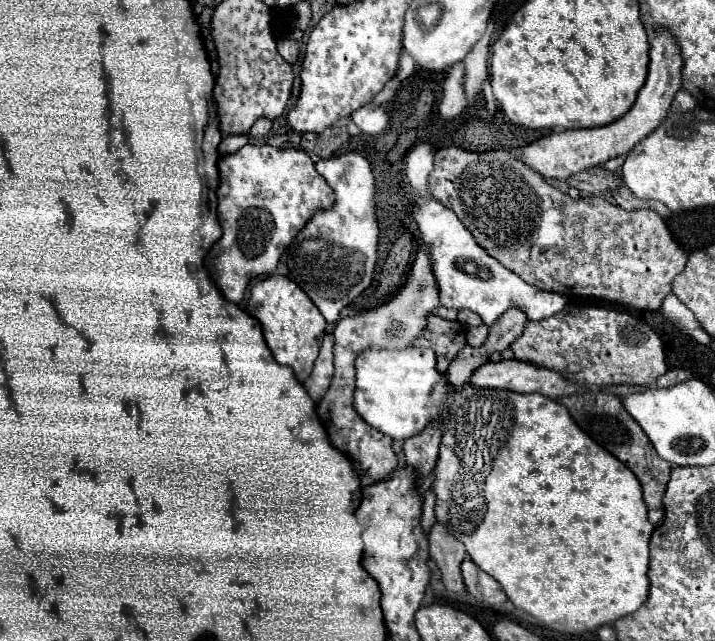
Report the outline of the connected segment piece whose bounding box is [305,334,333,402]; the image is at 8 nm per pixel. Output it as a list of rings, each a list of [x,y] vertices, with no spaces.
[[[327,334],[321,344],[321,352],[315,362],[315,368],[311,376],[305,380],[305,388],[315,402],[321,400],[325,390],[329,388],[331,376],[333,376],[333,334]]]

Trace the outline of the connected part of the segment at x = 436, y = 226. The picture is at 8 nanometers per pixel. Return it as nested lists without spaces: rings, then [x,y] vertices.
[[[431,144],[413,146],[407,154],[407,178],[409,178],[411,188],[415,190],[413,216],[419,224],[423,242],[429,244],[429,254],[431,254],[433,272],[439,284],[441,304],[445,308],[455,308],[455,310],[469,308],[475,314],[479,314],[487,326],[491,326],[511,306],[521,308],[527,314],[528,320],[532,321],[543,320],[563,310],[563,306],[567,304],[567,296],[561,296],[557,292],[537,290],[529,286],[523,278],[519,278],[515,272],[511,272],[509,268],[497,264],[495,258],[489,256],[477,244],[473,234],[465,230],[465,226],[459,222],[453,210],[437,202],[429,194],[427,178],[429,178],[429,172],[433,170],[433,158],[435,158],[435,148]]]

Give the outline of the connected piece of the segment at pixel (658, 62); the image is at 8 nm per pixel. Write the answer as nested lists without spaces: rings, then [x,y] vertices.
[[[661,30],[655,34],[651,40],[651,50],[649,50],[651,62],[649,62],[649,74],[645,86],[639,90],[635,106],[619,120],[615,120],[609,126],[603,128],[585,128],[585,130],[559,130],[551,132],[549,136],[525,146],[521,150],[519,160],[531,166],[537,174],[543,178],[555,178],[555,180],[565,180],[571,178],[577,172],[589,170],[593,166],[599,166],[611,158],[617,158],[621,154],[627,154],[637,142],[647,138],[667,116],[669,106],[677,90],[681,88],[681,54],[673,38],[669,38],[667,32],[661,34]]]

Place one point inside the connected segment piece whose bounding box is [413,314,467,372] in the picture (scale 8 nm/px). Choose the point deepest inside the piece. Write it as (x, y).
(445, 338)

